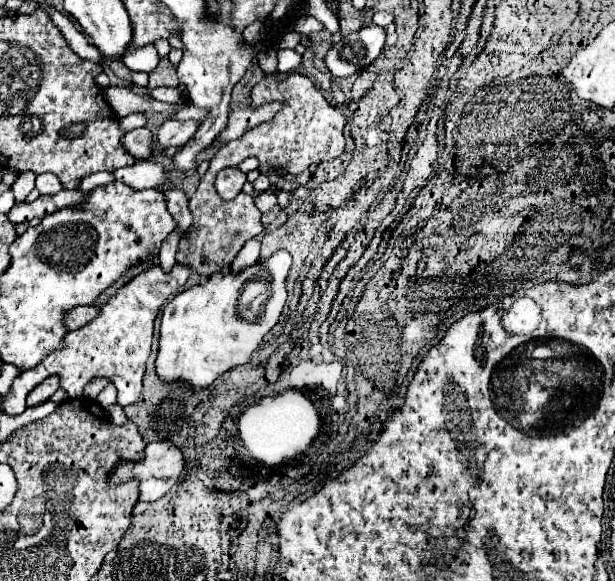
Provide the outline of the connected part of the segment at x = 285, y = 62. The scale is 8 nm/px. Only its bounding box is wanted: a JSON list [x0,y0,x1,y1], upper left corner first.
[278,49,302,73]

